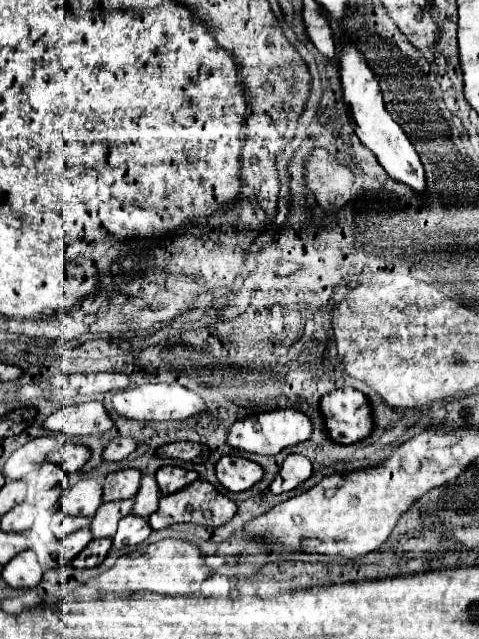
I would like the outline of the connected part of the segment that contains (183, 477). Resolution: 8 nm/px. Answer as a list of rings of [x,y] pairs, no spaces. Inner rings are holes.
[[[160,467],[156,471],[156,481],[158,481],[160,491],[164,495],[176,493],[182,487],[190,485],[192,481],[196,481],[196,479],[198,479],[198,473],[196,471],[188,471],[184,467]]]

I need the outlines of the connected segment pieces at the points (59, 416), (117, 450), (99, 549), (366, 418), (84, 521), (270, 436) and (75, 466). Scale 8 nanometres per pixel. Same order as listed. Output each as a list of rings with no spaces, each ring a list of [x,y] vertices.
[[[98,401],[62,407],[42,423],[44,429],[64,435],[102,435],[112,427],[112,419]]]
[[[116,437],[110,445],[102,451],[104,461],[122,461],[136,449],[136,441],[132,437]]]
[[[100,539],[100,541],[90,541],[88,543],[88,549],[84,549],[84,553],[80,553],[80,557],[76,557],[76,561],[72,561],[72,567],[76,569],[92,569],[92,567],[98,567],[108,551],[112,547],[112,541],[110,539]]]
[[[352,387],[334,389],[322,395],[318,413],[324,423],[324,433],[334,443],[356,443],[368,437],[372,429],[372,409],[366,397]]]
[[[56,511],[54,519],[52,519],[52,531],[58,539],[64,539],[82,527],[90,527],[90,523],[92,523],[90,517],[68,517],[66,513]]]
[[[274,409],[274,411],[260,411],[260,413],[252,413],[246,415],[238,421],[234,421],[228,427],[228,445],[232,449],[238,451],[248,451],[248,453],[256,453],[256,455],[268,455],[274,457],[278,455],[284,447],[290,445],[298,445],[302,441],[306,441],[310,437],[312,425],[310,419],[296,411],[296,409]]]
[[[64,443],[58,451],[54,451],[50,455],[50,461],[60,465],[68,475],[72,475],[84,467],[88,457],[90,457],[90,451],[86,447],[74,445],[74,443]]]

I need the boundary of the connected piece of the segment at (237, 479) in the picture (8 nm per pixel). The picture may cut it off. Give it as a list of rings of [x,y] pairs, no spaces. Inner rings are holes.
[[[224,455],[216,463],[216,477],[222,487],[226,487],[232,493],[246,491],[252,485],[256,485],[262,479],[262,467],[246,457],[238,455]]]

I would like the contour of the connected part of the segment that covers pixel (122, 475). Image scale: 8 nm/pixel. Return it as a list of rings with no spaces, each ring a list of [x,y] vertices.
[[[120,469],[114,473],[108,473],[102,487],[104,503],[108,501],[122,501],[136,495],[140,485],[142,473],[138,469]]]

